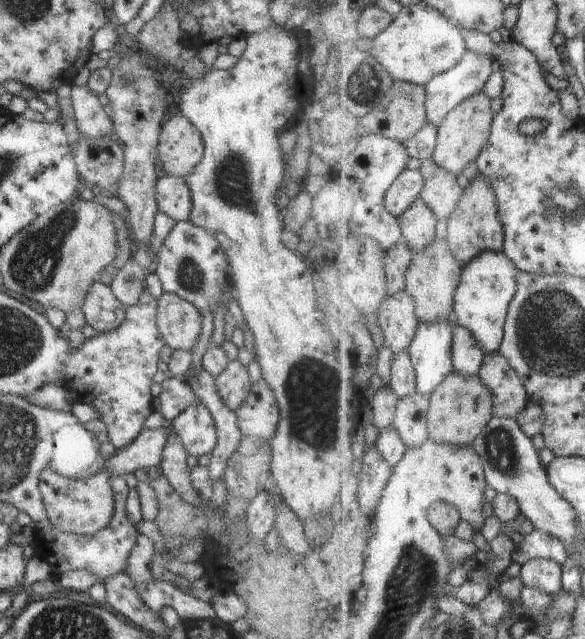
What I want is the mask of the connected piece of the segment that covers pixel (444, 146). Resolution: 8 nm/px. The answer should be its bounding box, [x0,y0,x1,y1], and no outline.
[434,91,495,176]

